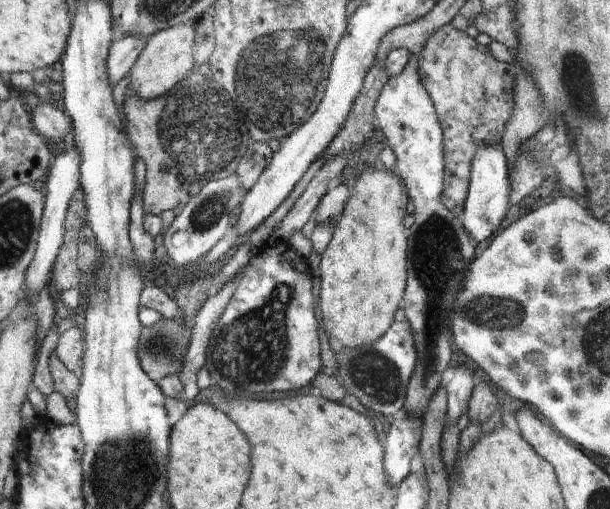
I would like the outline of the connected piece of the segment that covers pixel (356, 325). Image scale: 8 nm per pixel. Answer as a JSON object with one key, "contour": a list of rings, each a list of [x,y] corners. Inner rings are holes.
{"contour":[[[373,165],[360,168],[361,177],[354,184],[319,264],[322,324],[336,352],[376,343],[393,326],[398,302],[405,296],[408,244],[402,230],[407,188],[400,178],[392,178],[386,171],[374,172],[373,168]]]}

